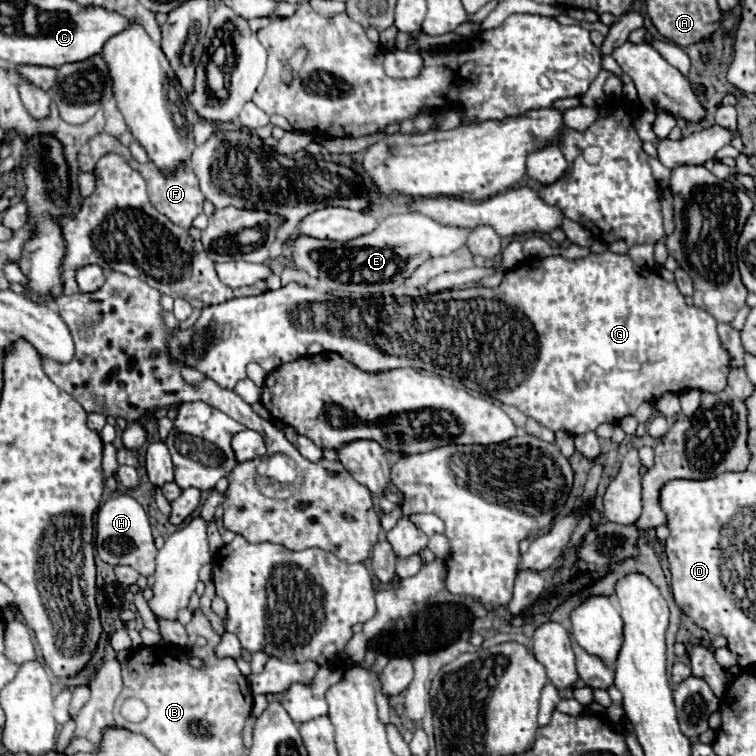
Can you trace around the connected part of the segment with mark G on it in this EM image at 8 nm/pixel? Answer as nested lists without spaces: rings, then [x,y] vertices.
[[[603,252],[603,254],[589,254],[585,258],[577,258],[577,260],[567,260],[563,256],[547,256],[547,258],[531,258],[521,262],[517,268],[509,270],[503,278],[503,282],[495,288],[465,288],[465,290],[445,290],[445,292],[437,292],[437,294],[425,294],[425,296],[379,296],[379,298],[359,298],[359,300],[351,300],[351,298],[337,298],[333,294],[327,292],[317,292],[315,288],[307,288],[301,284],[287,284],[279,290],[267,290],[263,294],[257,296],[243,296],[243,298],[231,298],[223,304],[217,306],[207,306],[201,310],[199,320],[189,328],[189,330],[175,330],[171,340],[169,340],[169,350],[177,360],[187,362],[189,366],[193,366],[195,370],[199,370],[201,374],[213,378],[221,388],[235,388],[235,384],[243,378],[247,378],[247,364],[249,362],[257,362],[263,366],[265,372],[275,370],[277,366],[291,362],[295,358],[301,358],[307,354],[309,344],[319,342],[327,352],[337,352],[339,356],[343,356],[345,360],[349,360],[351,364],[355,364],[359,370],[363,372],[387,372],[387,370],[395,370],[395,368],[419,368],[419,370],[429,370],[435,372],[443,378],[451,378],[451,380],[459,380],[465,388],[487,394],[503,404],[511,404],[515,408],[519,408],[523,414],[531,416],[533,420],[537,420],[539,424],[551,428],[553,432],[563,430],[569,432],[571,436],[577,434],[585,434],[595,430],[599,424],[605,422],[615,422],[621,420],[625,416],[633,416],[635,410],[643,404],[655,404],[663,394],[673,392],[685,392],[685,390],[701,390],[701,392],[721,392],[727,386],[727,364],[731,364],[731,356],[727,356],[727,352],[723,352],[723,344],[719,344],[719,334],[717,334],[717,320],[709,314],[703,312],[697,306],[687,306],[683,294],[679,292],[675,282],[667,282],[663,280],[657,272],[649,272],[643,270],[641,276],[641,268],[625,254],[613,254],[613,252]]]

